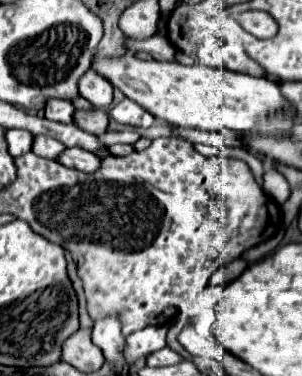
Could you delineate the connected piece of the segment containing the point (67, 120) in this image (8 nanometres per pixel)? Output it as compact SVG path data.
M53 100L45 104L45 118L53 120L53 122L61 122L61 124L73 124L73 114L75 108L71 102L65 100Z

